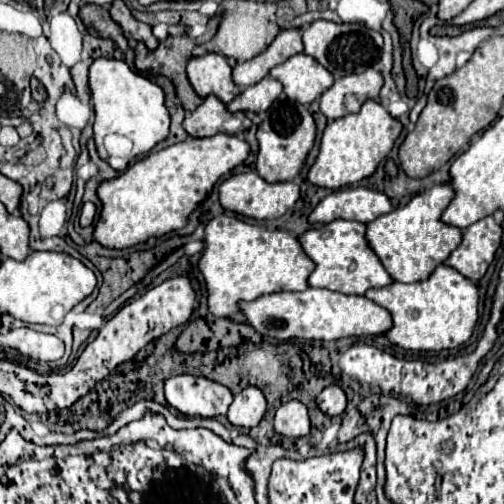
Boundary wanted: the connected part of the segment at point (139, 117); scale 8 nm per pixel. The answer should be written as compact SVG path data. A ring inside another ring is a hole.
M104 57L96 59L90 65L88 85L92 91L92 103L94 103L94 111L96 111L94 141L96 141L100 157L104 161L108 161L112 165L112 169L124 171L134 157L148 153L156 143L164 141L170 135L170 113L164 105L164 91L156 83L148 81L146 77L134 73L124 61L104 59ZM110 133L126 135L134 141L134 149L128 157L122 157L122 159L120 157L108 157L102 141Z

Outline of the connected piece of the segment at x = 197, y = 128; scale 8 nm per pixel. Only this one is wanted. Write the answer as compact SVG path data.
M210 95L196 111L188 113L188 117L184 119L184 129L192 137L212 137L216 133L224 133L224 119L228 117L238 117L244 129L252 125L252 121L244 113L228 113L226 105L218 101L218 97Z

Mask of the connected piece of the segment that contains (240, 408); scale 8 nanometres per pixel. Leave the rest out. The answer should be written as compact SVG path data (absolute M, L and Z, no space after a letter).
M246 387L242 393L238 393L228 409L226 419L240 429L252 429L256 427L266 411L266 399L264 393L258 387Z

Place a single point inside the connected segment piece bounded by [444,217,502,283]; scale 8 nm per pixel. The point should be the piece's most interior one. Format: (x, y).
(473, 257)

